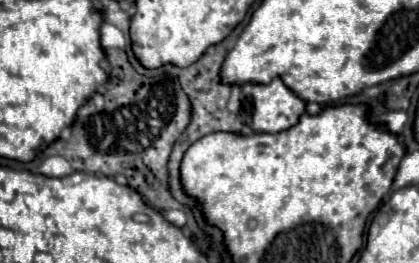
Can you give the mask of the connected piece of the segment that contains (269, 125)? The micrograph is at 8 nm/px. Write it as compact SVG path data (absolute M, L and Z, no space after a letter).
M280 78L272 80L270 84L254 84L248 82L242 86L240 98L240 118L248 124L254 132L282 132L298 124L300 116L306 112L306 102L298 98Z

